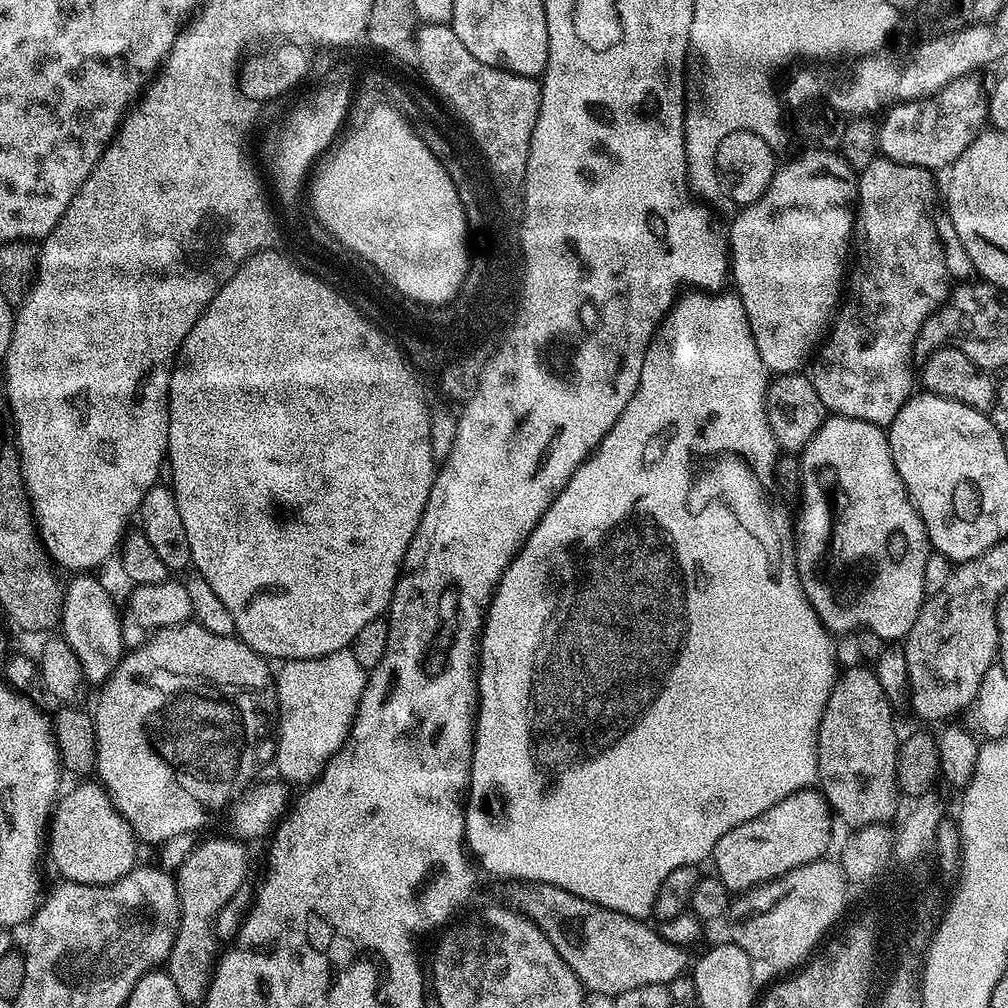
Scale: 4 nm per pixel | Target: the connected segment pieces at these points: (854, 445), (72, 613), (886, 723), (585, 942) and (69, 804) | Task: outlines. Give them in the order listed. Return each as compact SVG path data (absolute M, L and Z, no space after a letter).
M829 415L824 425L819 428L804 446L804 451L799 453L800 462L800 487L799 495L802 496L800 517L794 520L794 535L796 538L796 558L801 569L812 568L824 555L828 555L828 572L836 579L840 587L840 600L848 607L848 616L856 624L861 624L861 629L878 634L885 642L900 642L908 635L910 626L914 626L914 618L918 618L920 607L924 605L926 593L924 591L924 579L926 578L926 558L930 551L928 535L924 529L922 518L918 510L912 505L906 486L894 466L894 458L890 454L887 431L879 424L871 424L858 418L846 418L845 416Z
M80 574L75 577L76 580L72 585L63 589L63 604L61 606L61 614L59 620L59 627L62 631L62 637L65 642L69 644L70 650L77 656L83 672L83 679L90 685L103 685L113 671L118 667L122 657L126 652L126 645L124 636L120 633L120 625L122 623L121 617L118 615L118 608L112 605L112 596L95 580L95 575Z
M848 668L839 673L818 730L818 788L837 817L856 828L891 821L896 812L894 709L875 671Z
M551 884L548 888L530 888L528 886L528 892L524 892L524 904L528 904L528 907L523 911L524 914L533 923L538 925L544 932L548 933L548 940L556 950L558 954L566 962L566 966L570 966L570 970L574 970L574 974L582 983L584 983L585 989L589 993L601 992L602 995L608 996L608 998L615 998L618 994L622 994L626 990L635 990L638 986L652 986L654 984L666 984L668 985L674 978L685 975L690 968L690 960L688 964L688 952L687 947L675 944L666 939L666 937L661 936L659 931L655 927L651 928L648 922L644 920L636 920L632 916L627 916L621 912L615 912L609 908L603 908L598 906L594 902L590 902L586 898L578 898L574 894L570 894L570 890L562 890L558 886Z
M80 782L77 788L59 797L50 817L46 848L52 851L52 864L70 883L110 884L137 867L138 841L131 824L116 808L103 784Z

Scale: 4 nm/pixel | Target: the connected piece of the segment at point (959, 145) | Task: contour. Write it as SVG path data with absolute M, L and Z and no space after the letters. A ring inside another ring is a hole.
M979 75L963 76L950 82L934 96L926 100L905 100L897 102L883 113L884 121L879 121L878 135L880 137L879 155L886 160L902 162L910 166L918 166L929 170L936 168L951 169L952 163L970 146L972 139L985 127L988 118L988 97L986 88L980 85Z

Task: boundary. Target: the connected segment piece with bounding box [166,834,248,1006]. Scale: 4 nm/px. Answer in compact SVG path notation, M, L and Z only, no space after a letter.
M228 834L201 839L174 872L177 898L180 900L180 924L166 961L166 971L174 980L185 1005L199 1005L212 983L218 959L218 941L214 935L216 915L240 888L245 887L247 881L244 879L248 876L248 852L243 846L239 839Z

